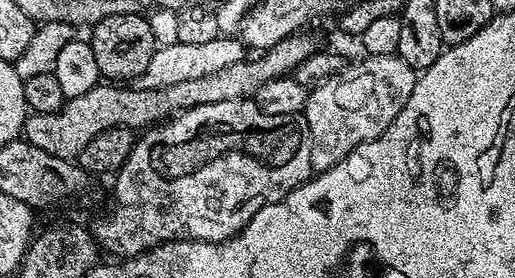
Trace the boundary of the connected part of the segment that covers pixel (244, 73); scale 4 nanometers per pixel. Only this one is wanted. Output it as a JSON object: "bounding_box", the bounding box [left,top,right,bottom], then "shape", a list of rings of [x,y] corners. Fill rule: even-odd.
{"bounding_box":[25,31,316,159],"shape":[[[300,31],[292,37],[281,39],[281,43],[277,43],[272,49],[264,49],[252,56],[255,57],[252,61],[244,59],[233,63],[233,67],[225,67],[225,71],[189,79],[173,87],[140,89],[124,87],[119,83],[97,84],[93,91],[85,91],[85,95],[77,95],[64,101],[55,113],[31,113],[25,126],[25,140],[33,143],[33,147],[41,147],[41,151],[49,151],[49,155],[75,159],[85,143],[89,143],[89,139],[101,135],[101,131],[106,129],[118,125],[151,127],[162,119],[170,118],[175,112],[191,109],[194,105],[250,98],[267,81],[294,74],[300,63],[316,52],[314,39],[305,34],[306,32]]]}

